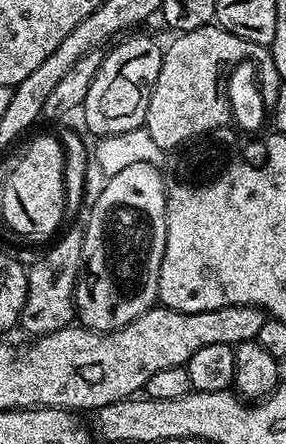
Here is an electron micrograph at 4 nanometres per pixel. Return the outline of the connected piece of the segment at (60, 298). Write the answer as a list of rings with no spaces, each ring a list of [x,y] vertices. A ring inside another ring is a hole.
[[[70,231],[55,247],[50,247],[26,272],[26,300],[20,327],[30,337],[51,335],[75,322],[74,290],[82,271],[82,232]]]

